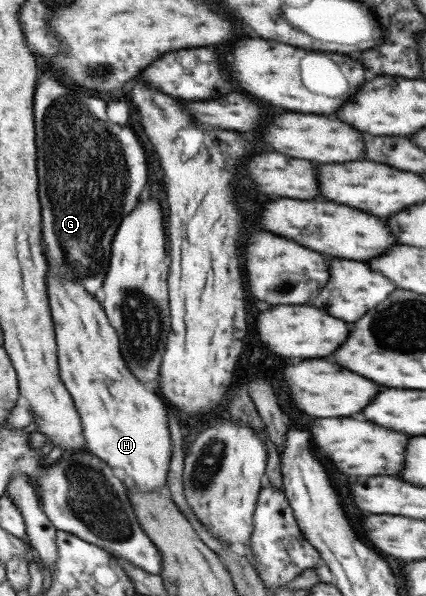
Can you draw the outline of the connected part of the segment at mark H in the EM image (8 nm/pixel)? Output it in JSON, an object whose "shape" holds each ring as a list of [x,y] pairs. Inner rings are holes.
{"shape":[[[49,265],[48,294],[52,316],[56,322],[60,375],[72,393],[84,423],[84,434],[88,441],[87,451],[106,461],[126,482],[135,483],[146,492],[164,490],[167,488],[165,481],[169,475],[169,463],[173,455],[168,404],[155,385],[143,382],[129,370],[128,362],[122,353],[118,331],[108,318],[100,298],[89,293],[83,282],[75,278],[58,276]]]}

